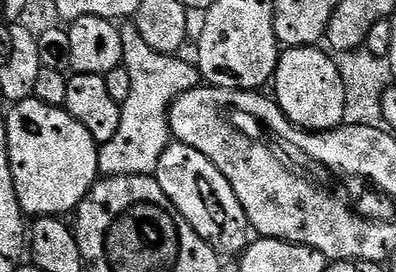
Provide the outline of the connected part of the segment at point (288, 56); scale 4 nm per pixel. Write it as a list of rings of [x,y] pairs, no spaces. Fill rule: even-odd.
[[[285,47],[277,62],[275,84],[276,104],[284,111],[286,119],[297,128],[310,132],[328,132],[344,123],[346,90],[343,89],[335,59],[323,47]]]

